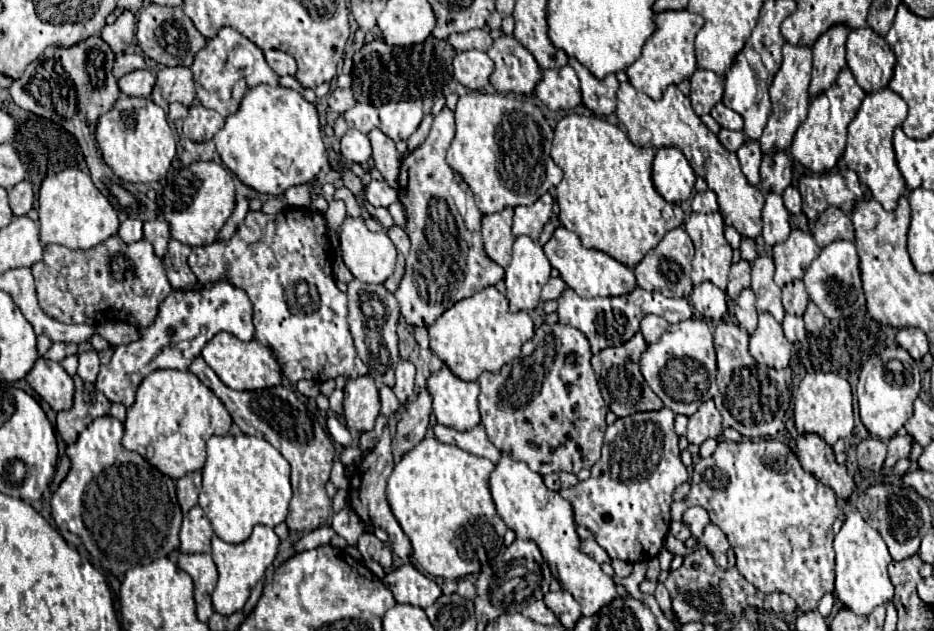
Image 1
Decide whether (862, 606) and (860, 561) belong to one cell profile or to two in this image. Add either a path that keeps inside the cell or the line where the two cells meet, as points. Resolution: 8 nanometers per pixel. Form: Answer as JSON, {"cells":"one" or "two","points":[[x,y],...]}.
{"cells":"one","points":[[853,584]]}

